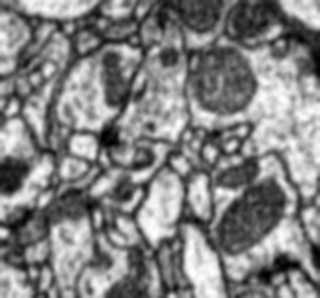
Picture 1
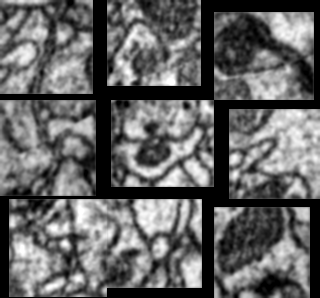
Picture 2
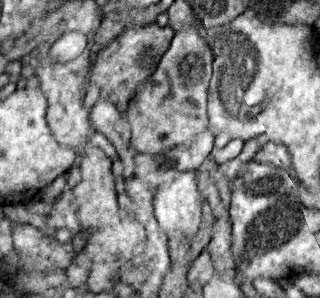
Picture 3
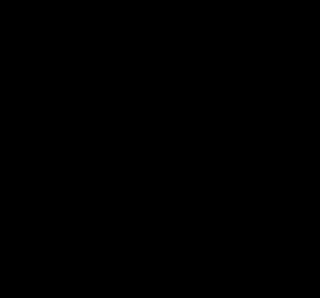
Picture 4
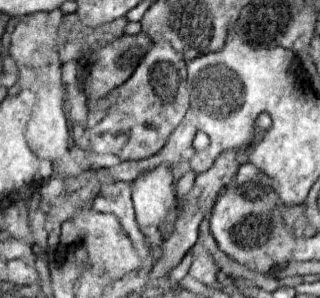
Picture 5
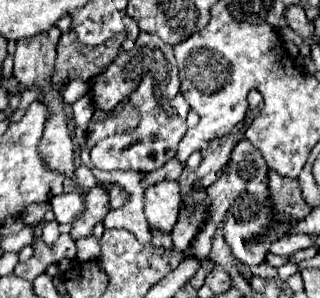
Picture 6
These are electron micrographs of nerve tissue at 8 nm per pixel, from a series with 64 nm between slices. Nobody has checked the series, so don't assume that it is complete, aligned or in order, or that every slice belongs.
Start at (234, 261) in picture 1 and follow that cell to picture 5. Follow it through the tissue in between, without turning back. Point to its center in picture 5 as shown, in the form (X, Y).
(247, 223)

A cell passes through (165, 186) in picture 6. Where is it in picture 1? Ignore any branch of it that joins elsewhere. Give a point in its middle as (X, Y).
(158, 218)

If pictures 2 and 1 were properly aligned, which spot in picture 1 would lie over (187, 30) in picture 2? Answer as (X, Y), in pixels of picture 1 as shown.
(210, 24)

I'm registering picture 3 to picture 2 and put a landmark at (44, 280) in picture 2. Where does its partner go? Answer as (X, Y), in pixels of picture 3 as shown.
(44, 274)

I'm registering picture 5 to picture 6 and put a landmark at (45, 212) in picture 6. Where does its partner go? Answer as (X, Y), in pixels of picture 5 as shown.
(33, 192)

